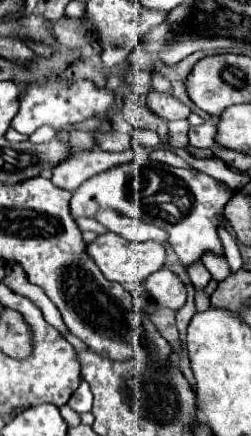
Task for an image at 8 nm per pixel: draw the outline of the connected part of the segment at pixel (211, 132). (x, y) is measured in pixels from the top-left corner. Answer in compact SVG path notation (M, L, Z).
M205 122L197 128L191 128L189 144L195 148L211 148L215 144L215 126L211 122Z

